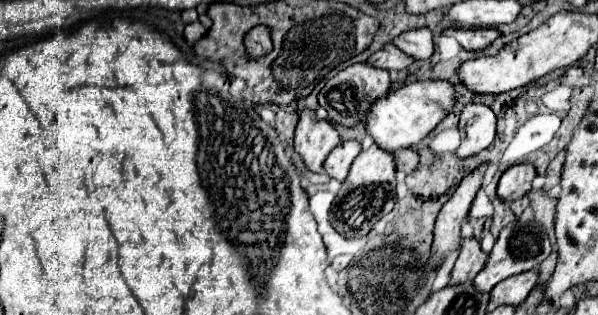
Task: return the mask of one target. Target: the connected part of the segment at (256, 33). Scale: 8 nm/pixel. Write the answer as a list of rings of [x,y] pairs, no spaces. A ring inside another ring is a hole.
[[[256,25],[252,27],[246,35],[244,35],[244,47],[248,57],[258,59],[264,57],[272,51],[272,37],[270,37],[270,29],[266,25]]]

